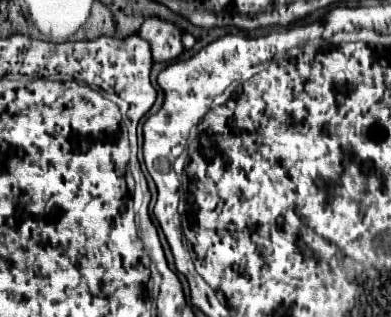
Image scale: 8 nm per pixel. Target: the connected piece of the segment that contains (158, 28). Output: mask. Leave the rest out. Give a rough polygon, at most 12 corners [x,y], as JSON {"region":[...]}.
{"region":[[147,18],[139,30],[153,48],[153,62],[181,56],[175,24]]}

